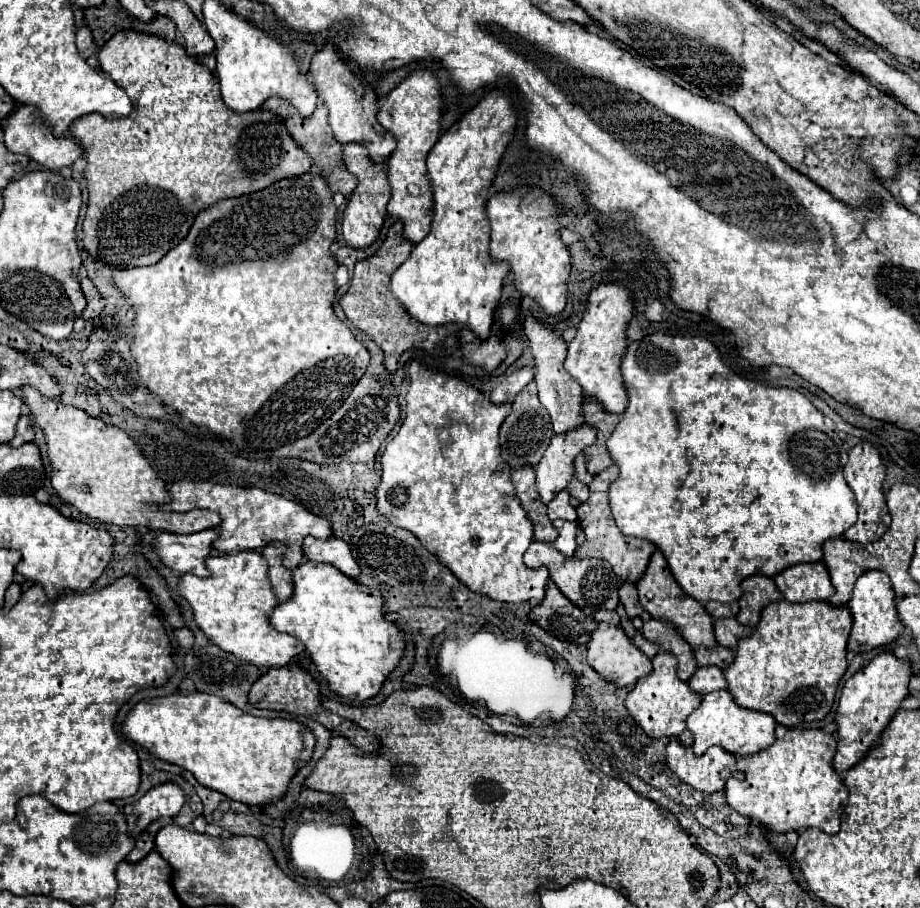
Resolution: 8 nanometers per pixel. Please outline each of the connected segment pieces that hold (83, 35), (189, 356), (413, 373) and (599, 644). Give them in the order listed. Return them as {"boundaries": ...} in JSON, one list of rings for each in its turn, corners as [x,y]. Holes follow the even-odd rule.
{"boundaries":[[[[81,27],[81,29],[77,29],[77,49],[79,49],[79,55],[81,55],[83,59],[87,59],[91,53],[97,51],[89,27]]],[[[305,173],[299,177],[283,179],[279,183],[273,183],[271,187],[257,191],[253,195],[243,195],[237,199],[225,199],[209,207],[207,211],[201,211],[189,229],[189,235],[173,247],[159,263],[149,267],[135,267],[127,271],[115,271],[113,281],[117,289],[129,299],[129,303],[135,309],[135,321],[133,329],[135,335],[131,339],[131,355],[137,361],[139,377],[143,385],[161,399],[163,405],[177,411],[179,417],[187,417],[197,427],[207,427],[209,431],[225,437],[241,451],[247,449],[277,449],[285,443],[297,441],[301,437],[307,437],[313,433],[325,419],[329,419],[355,387],[355,383],[363,377],[367,365],[369,365],[369,351],[355,339],[351,329],[337,319],[333,313],[333,299],[335,299],[335,283],[333,283],[333,271],[337,269],[337,263],[333,255],[329,253],[331,243],[335,241],[335,221],[337,221],[337,207],[333,203],[331,191],[327,191],[327,185],[319,175]],[[329,217],[329,223],[323,223],[321,219]],[[327,227],[331,227],[331,239],[325,237]]],[[[413,363],[409,367],[409,389],[407,389],[407,415],[405,415],[405,421],[399,429],[399,433],[387,443],[383,455],[381,455],[381,483],[375,491],[375,501],[377,501],[377,511],[383,513],[395,527],[403,527],[407,531],[411,531],[423,547],[427,547],[427,551],[431,551],[447,569],[451,569],[451,573],[463,583],[467,585],[473,593],[481,593],[481,595],[487,595],[495,601],[503,601],[503,603],[521,603],[521,601],[535,601],[539,603],[545,595],[545,583],[549,579],[549,573],[545,567],[541,569],[529,569],[525,563],[523,563],[523,553],[527,551],[529,543],[533,541],[533,523],[527,519],[527,513],[521,509],[519,505],[519,499],[515,495],[515,489],[511,487],[511,481],[509,481],[509,475],[511,475],[511,469],[507,467],[507,463],[503,461],[501,457],[501,451],[499,451],[499,427],[501,423],[505,421],[505,417],[509,415],[511,407],[509,405],[491,405],[481,391],[465,385],[463,381],[459,381],[457,377],[449,377],[445,373],[433,373],[433,371],[427,371],[423,369],[419,363]]],[[[599,623],[599,627],[593,631],[591,641],[587,645],[587,663],[609,683],[615,683],[617,687],[631,689],[637,679],[649,675],[653,671],[651,661],[635,649],[635,645],[627,639],[621,627],[611,627],[607,623]]]]}

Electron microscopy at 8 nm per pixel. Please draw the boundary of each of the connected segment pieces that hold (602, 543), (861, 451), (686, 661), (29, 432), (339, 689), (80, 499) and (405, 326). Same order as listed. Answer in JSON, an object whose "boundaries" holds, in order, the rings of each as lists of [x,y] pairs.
{"boundaries":[[[[611,465],[607,467],[605,471],[601,471],[599,475],[595,475],[595,479],[591,481],[589,485],[589,499],[585,503],[581,503],[577,507],[577,523],[579,527],[583,529],[585,533],[585,543],[577,547],[575,551],[575,557],[579,559],[585,559],[585,557],[599,557],[599,559],[605,559],[611,563],[611,569],[615,571],[615,575],[625,581],[625,583],[637,583],[641,579],[641,575],[645,573],[647,565],[649,565],[649,559],[655,551],[655,545],[649,543],[649,541],[643,541],[643,539],[633,539],[633,537],[625,537],[615,521],[613,521],[613,515],[609,511],[609,499],[607,499],[607,487],[609,483],[613,483],[617,477],[617,469]]],[[[859,443],[851,449],[849,453],[849,461],[845,465],[845,481],[847,485],[853,489],[855,497],[857,497],[857,505],[859,505],[859,521],[849,527],[843,533],[843,539],[851,541],[851,543],[859,543],[859,545],[867,545],[871,541],[877,541],[889,527],[891,523],[891,515],[887,511],[885,505],[885,495],[883,495],[883,479],[885,479],[885,465],[877,453],[877,449],[873,449],[869,443]]],[[[649,619],[647,623],[643,623],[641,635],[647,641],[659,645],[663,651],[673,653],[677,657],[677,661],[679,661],[677,677],[681,681],[687,681],[693,675],[693,671],[697,669],[697,663],[693,659],[693,649],[689,647],[687,641],[683,641],[683,637],[675,631],[673,625],[657,621],[657,619]]],[[[23,415],[23,417],[19,419],[19,423],[17,423],[15,437],[9,441],[9,445],[11,445],[11,447],[21,447],[21,445],[25,445],[25,443],[31,443],[33,437],[35,437],[35,431],[33,431],[33,427],[31,427],[31,421],[29,421],[27,415]]],[[[305,561],[293,569],[293,595],[273,607],[269,623],[273,629],[289,633],[303,643],[333,693],[349,701],[365,701],[381,689],[405,647],[399,629],[383,617],[381,603],[379,591],[343,577],[331,565]]],[[[21,387],[21,399],[31,411],[31,421],[47,437],[47,455],[51,463],[51,485],[57,495],[79,509],[89,519],[115,525],[143,525],[153,531],[169,533],[197,533],[203,529],[213,529],[219,525],[219,517],[213,511],[191,509],[187,513],[165,513],[161,503],[165,503],[167,489],[165,483],[151,469],[147,459],[143,459],[137,443],[133,439],[101,419],[89,417],[77,407],[63,405],[57,399],[47,399],[39,395],[33,387]]],[[[401,223],[391,225],[389,231],[387,231],[385,241],[377,249],[377,253],[373,257],[369,257],[369,259],[365,259],[365,261],[355,265],[351,287],[339,299],[339,305],[345,311],[347,319],[359,331],[367,333],[379,347],[383,347],[383,353],[385,353],[385,361],[383,363],[385,363],[385,369],[391,371],[391,373],[397,369],[399,355],[405,353],[407,349],[419,345],[419,349],[431,351],[431,331],[435,331],[435,327],[423,327],[421,323],[415,323],[403,311],[403,307],[399,307],[399,303],[395,303],[395,299],[391,299],[391,293],[389,293],[391,273],[409,257],[411,249],[413,249],[413,243],[405,241],[403,235],[401,235]]]]}

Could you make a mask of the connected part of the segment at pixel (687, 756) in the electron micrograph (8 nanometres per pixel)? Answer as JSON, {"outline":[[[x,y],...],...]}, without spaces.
{"outline":[[[671,739],[665,757],[667,767],[683,783],[703,793],[715,793],[725,787],[725,769],[731,769],[731,775],[735,773],[735,755],[721,747],[711,747],[703,757],[695,757],[691,749],[685,749],[677,739]]]}

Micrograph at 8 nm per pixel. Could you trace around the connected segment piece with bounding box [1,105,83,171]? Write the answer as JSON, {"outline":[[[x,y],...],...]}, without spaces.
{"outline":[[[15,107],[7,119],[1,121],[3,127],[3,135],[5,135],[5,147],[11,153],[19,153],[19,155],[27,155],[29,159],[33,159],[35,163],[43,165],[45,169],[57,171],[61,167],[71,167],[81,155],[83,149],[69,137],[53,137],[51,131],[47,131],[47,127],[43,127],[43,119],[39,119],[39,111],[35,111],[35,107]]]}

